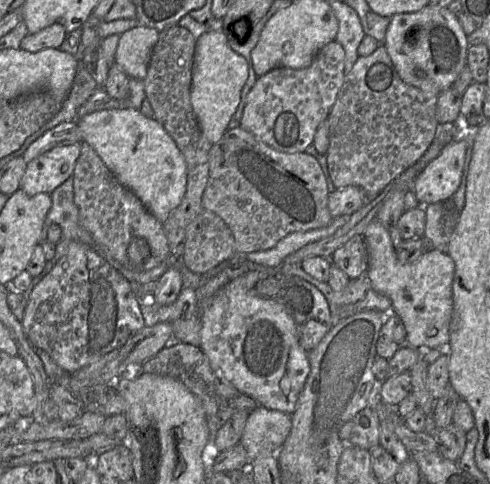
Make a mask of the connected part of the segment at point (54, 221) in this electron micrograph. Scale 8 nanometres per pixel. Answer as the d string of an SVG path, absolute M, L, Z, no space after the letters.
M73 175L67 179L63 184L57 187L51 194L52 206L45 219L45 227L58 225L61 229L62 235L60 242L55 245L55 256L51 261L58 262L67 252L68 246L71 242L77 241L88 245L96 251L96 243L91 234L85 230L79 223L79 209L74 203L73 196Z

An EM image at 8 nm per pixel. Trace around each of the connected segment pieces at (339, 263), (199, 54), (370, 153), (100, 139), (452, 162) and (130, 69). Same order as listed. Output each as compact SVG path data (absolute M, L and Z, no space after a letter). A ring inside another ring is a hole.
M355 235L337 248L330 257L332 264L341 269L350 280L366 273L368 253L363 235Z
M223 31L206 32L197 38L190 100L201 130L212 144L218 142L228 130L228 123L240 103L241 91L247 77L246 59L230 47Z
M379 44L377 49L368 56L359 56L351 71L344 76L344 80L338 91L336 100L327 117L329 124L329 147L325 155L327 159L328 171L334 186L337 189L349 185L358 186L365 192L367 199L376 198L391 181L398 177L407 168L415 164L432 143L438 125L435 116L437 100L438 95L425 92L419 88L411 86L405 83L399 77L384 44Z
M133 108L96 111L78 118L77 125L82 135L83 142L87 142L95 150L95 152L99 155L106 167L113 173L119 183L130 190L157 220L159 220L161 223L164 223L168 219L171 212L181 203L185 195L187 185L187 166L185 159L178 149L175 141L167 133L164 127L154 118L147 118L141 113L140 110Z
M461 129L461 135L445 146L417 176L412 190L421 206L449 201L456 193L462 179L469 140L469 133L462 133Z
M139 25L120 35L115 63L128 77L143 82L159 33L154 28Z

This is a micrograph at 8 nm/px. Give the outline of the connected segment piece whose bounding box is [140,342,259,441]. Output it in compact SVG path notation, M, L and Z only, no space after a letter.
M169 343L155 357L142 364L140 372L169 376L181 381L201 402L211 441L214 441L219 429L237 411L245 411L249 415L259 406L254 399L238 391L216 373L199 347L188 343Z

